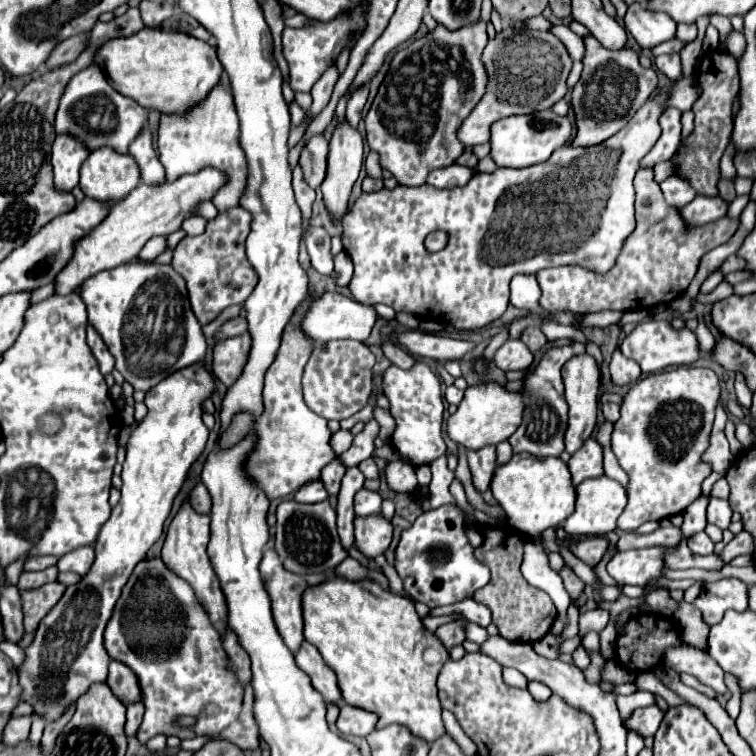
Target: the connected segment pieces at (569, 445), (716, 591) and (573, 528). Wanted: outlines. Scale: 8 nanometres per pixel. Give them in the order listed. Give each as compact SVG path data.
M586 352L580 356L574 356L564 364L562 378L566 386L566 402L570 406L570 412L568 412L570 422L568 422L564 442L566 442L566 452L574 454L592 436L596 428L596 400L598 400L598 386L600 386L600 370L598 370L596 358L592 358Z
M724 578L704 584L694 604L702 610L704 620L714 626L722 620L728 608L736 612L744 612L748 608L748 584L736 578Z
M600 476L596 480L584 480L576 488L576 510L564 520L562 528L568 536L606 536L616 530L616 520L626 506L626 490L608 476Z

